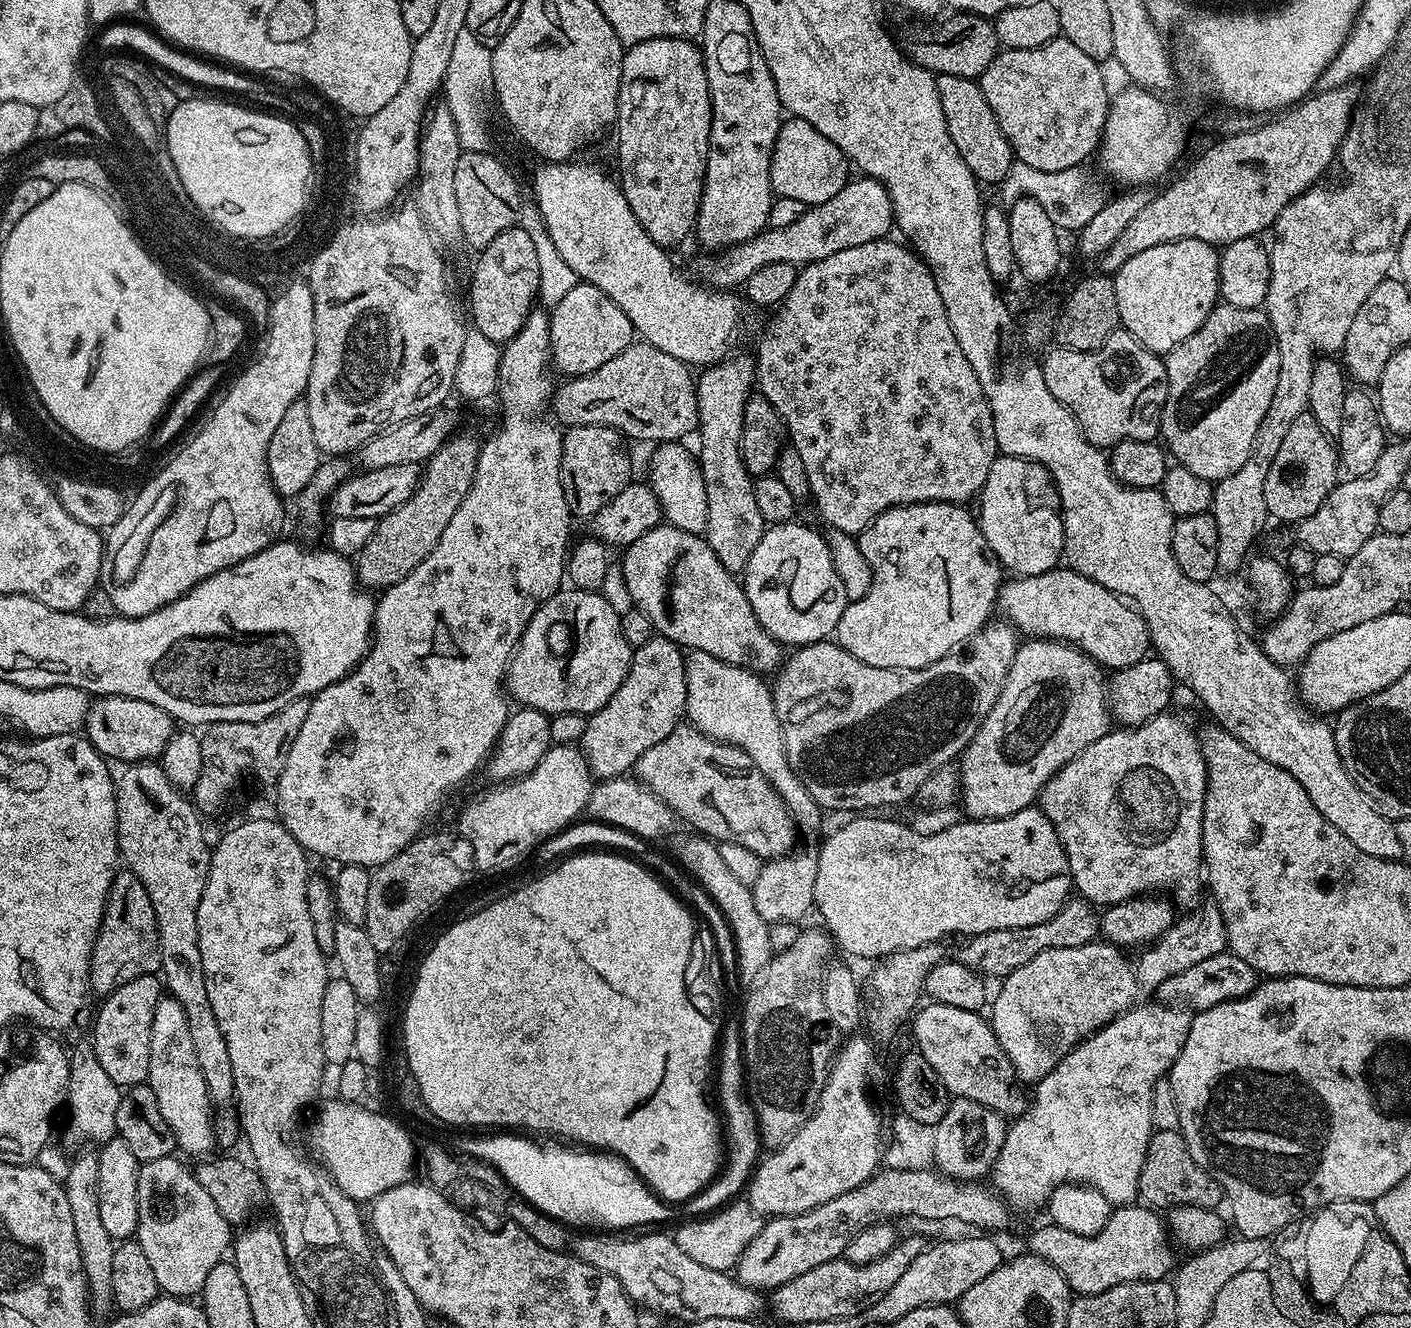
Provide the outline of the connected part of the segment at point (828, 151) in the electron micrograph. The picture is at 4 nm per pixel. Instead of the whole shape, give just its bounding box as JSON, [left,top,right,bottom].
[770,118,850,206]

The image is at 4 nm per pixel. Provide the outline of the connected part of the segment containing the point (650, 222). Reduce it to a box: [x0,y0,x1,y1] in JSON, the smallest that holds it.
[616,38,712,250]

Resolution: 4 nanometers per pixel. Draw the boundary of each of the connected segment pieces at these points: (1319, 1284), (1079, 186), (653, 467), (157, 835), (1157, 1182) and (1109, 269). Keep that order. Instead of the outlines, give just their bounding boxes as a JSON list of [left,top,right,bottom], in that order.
[[1304,1200,1373,1302],[998,162,1106,233],[646,442,708,534],[116,762,236,1105],[1138,1127,1222,1210],[1098,82,1362,274]]

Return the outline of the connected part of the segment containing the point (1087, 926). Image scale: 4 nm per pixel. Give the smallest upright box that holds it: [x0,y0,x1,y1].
[954,898,1100,978]

